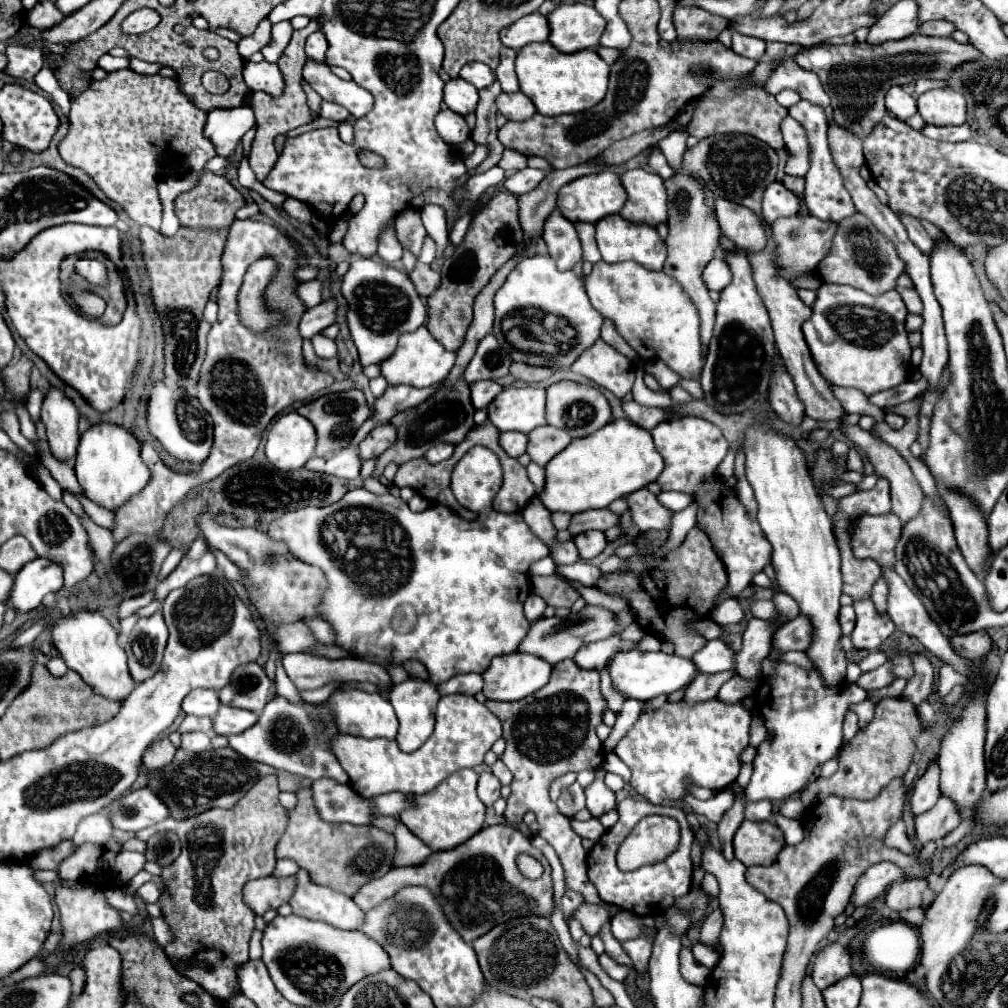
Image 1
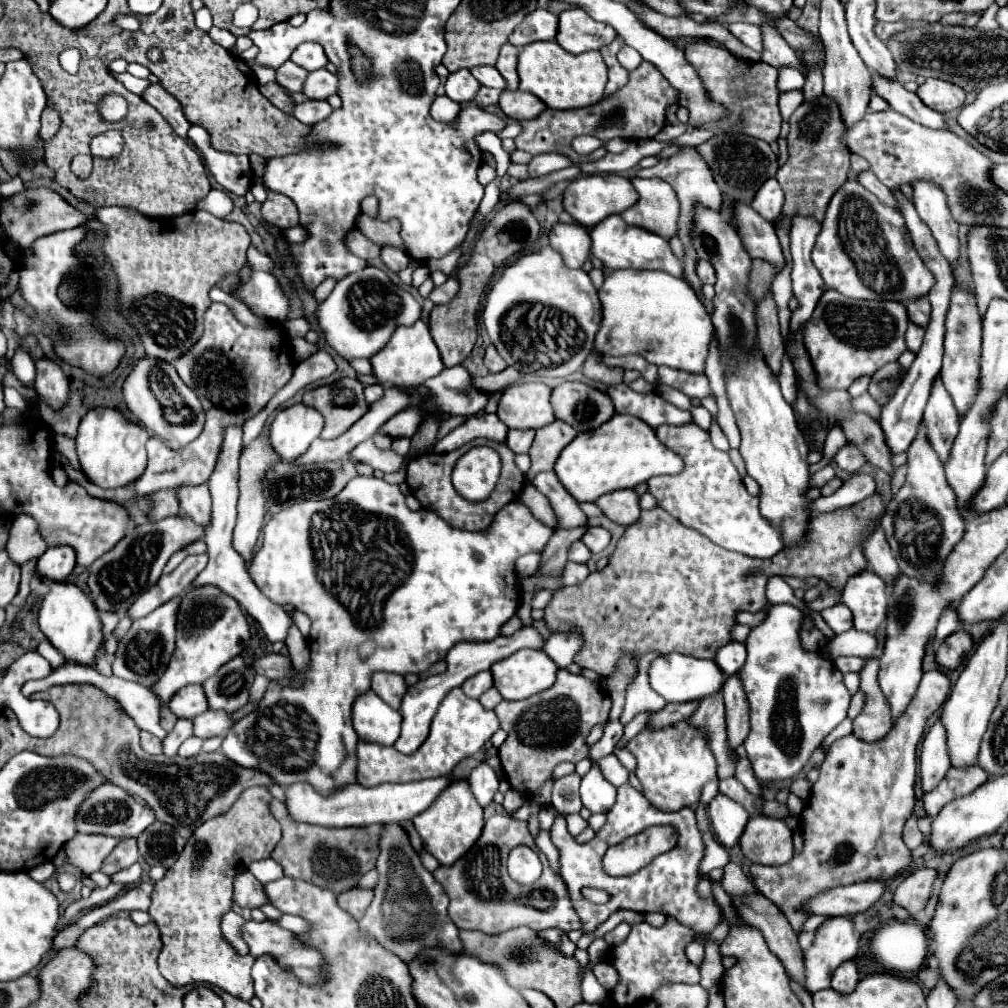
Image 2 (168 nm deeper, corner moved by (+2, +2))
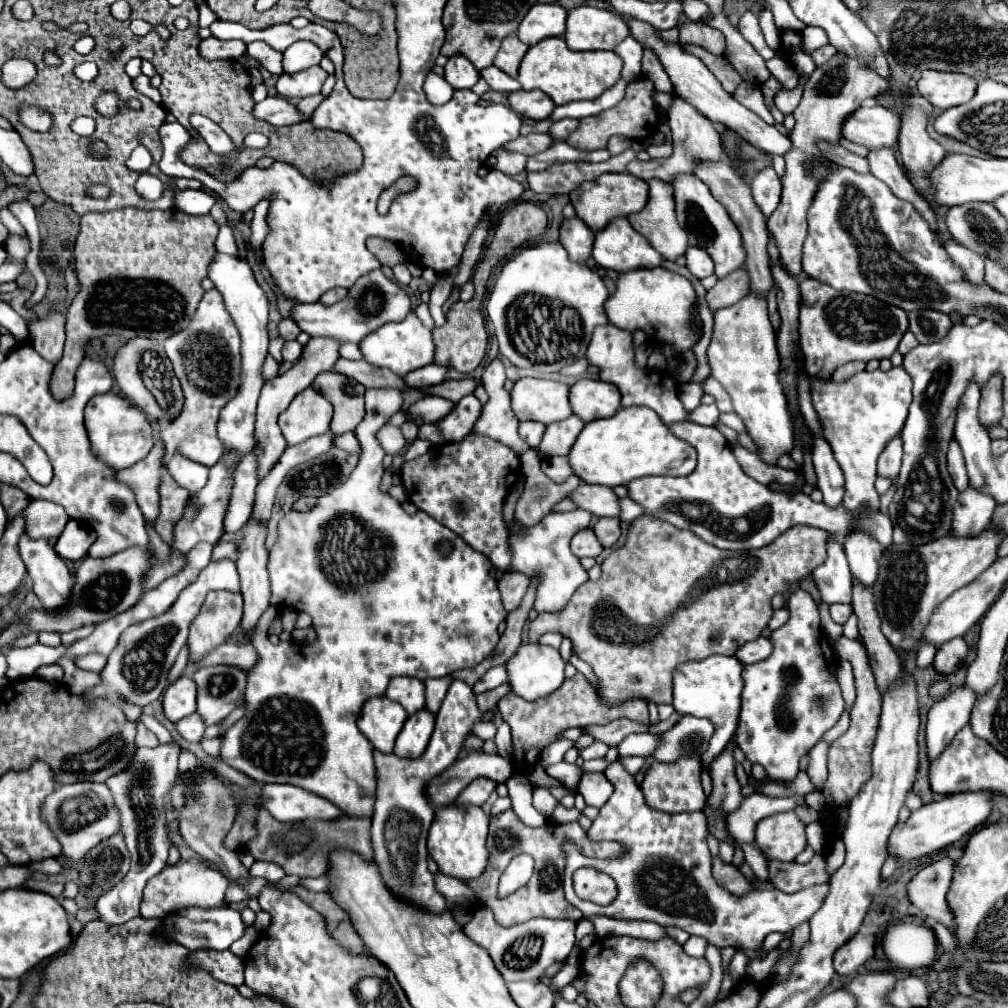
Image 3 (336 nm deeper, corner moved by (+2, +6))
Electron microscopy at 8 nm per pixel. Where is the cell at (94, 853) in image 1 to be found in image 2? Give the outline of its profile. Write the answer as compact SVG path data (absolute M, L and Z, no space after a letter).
M45 862L45 864L39 864L39 866L35 866L35 868L29 870L31 878L37 880L37 882L45 882L45 880L49 880L55 872L57 872L57 868L55 868L53 862Z

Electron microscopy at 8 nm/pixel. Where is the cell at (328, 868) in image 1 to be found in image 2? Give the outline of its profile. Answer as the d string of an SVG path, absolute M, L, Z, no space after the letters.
M277 798L271 800L271 812L283 828L283 838L275 846L271 858L283 866L285 876L313 882L317 886L323 886L325 890L341 894L353 888L365 872L375 868L375 862L379 858L379 834L383 834L385 824L373 824L365 828L325 828L295 822L287 814L287 806L283 806L283 802L279 802Z

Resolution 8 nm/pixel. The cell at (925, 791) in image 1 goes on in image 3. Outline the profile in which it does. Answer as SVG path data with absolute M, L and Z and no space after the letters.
M959 686L931 706L927 720L927 752L931 760L937 758L937 754L941 754L953 736L969 722L975 700L977 694L971 688Z

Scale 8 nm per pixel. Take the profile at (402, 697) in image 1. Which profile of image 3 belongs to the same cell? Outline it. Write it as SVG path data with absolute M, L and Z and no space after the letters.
M419 710L417 714L409 716L401 734L397 736L395 742L395 754L399 758L419 758L433 734L435 728L435 716L429 710Z

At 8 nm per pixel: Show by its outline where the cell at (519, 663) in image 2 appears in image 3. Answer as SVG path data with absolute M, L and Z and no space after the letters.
M521 644L515 658L507 662L513 692L527 700L543 698L565 680L565 660L559 650L543 644Z

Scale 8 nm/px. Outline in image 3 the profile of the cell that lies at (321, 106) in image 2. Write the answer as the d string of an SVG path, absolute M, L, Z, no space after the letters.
M265 98L263 102L253 106L253 114L255 118L269 122L271 126L289 126L303 120L301 112L285 98Z

